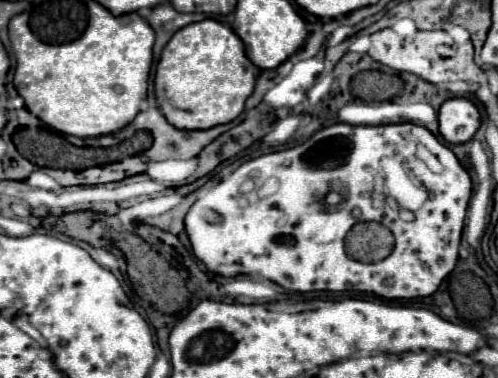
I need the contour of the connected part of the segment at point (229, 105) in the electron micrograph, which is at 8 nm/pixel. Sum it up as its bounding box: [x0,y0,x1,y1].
[155,19,259,129]

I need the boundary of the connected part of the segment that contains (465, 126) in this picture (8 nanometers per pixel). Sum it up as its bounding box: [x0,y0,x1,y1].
[439,99,481,143]

